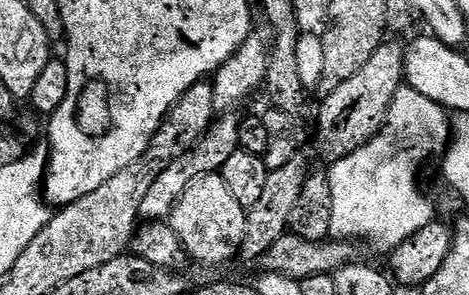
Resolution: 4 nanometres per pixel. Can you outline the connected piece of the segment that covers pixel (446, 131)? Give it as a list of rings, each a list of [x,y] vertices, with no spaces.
[[[404,84],[397,90],[387,123],[381,133],[356,152],[331,165],[332,170],[328,172],[333,202],[331,235],[340,238],[360,238],[366,240],[376,251],[389,254],[404,240],[410,239],[421,228],[435,221],[436,214],[431,202],[417,186],[416,171],[424,160],[436,155],[439,157],[449,145],[451,136],[452,122],[445,107],[426,96],[421,96],[420,92]]]

